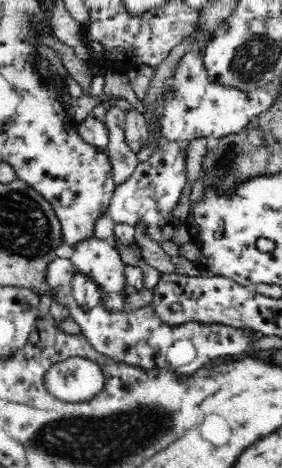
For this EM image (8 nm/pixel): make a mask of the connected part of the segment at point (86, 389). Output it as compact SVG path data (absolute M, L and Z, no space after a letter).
M72 357L52 365L43 375L45 390L68 403L92 399L104 387L105 377L97 363Z

